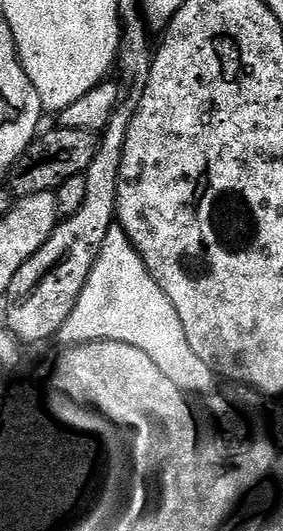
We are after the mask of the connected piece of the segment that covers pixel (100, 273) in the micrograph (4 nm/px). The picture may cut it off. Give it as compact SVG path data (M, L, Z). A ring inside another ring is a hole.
M114 223L103 239L99 255L93 260L89 282L67 315L59 337L65 340L66 346L82 345L88 341L110 341L139 347L149 341L154 314L163 311L165 301L165 296L158 290L155 279L138 255L137 248L120 225Z

